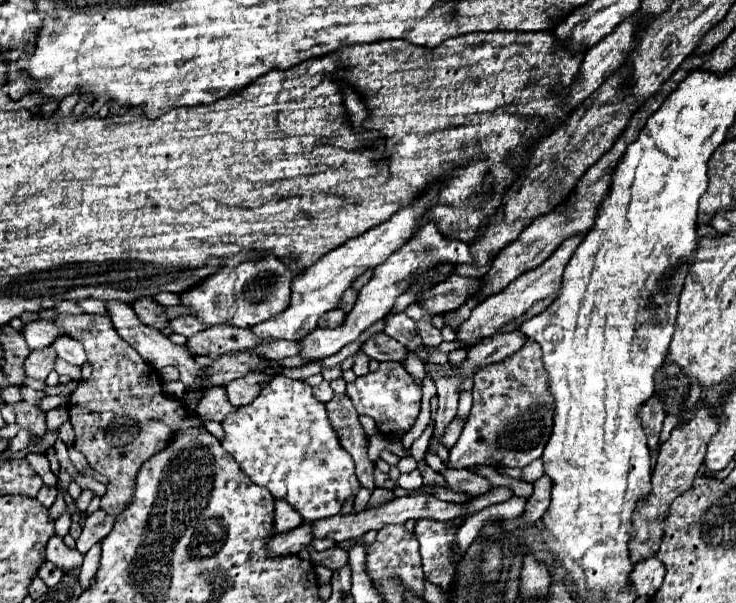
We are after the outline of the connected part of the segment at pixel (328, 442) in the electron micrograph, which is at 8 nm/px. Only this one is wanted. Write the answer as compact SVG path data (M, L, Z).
M274 374L272 380L264 384L260 394L250 404L238 406L220 424L224 428L224 438L220 440L220 444L234 456L240 470L254 484L268 488L276 500L288 502L304 518L304 522L336 516L342 504L348 498L356 496L360 490L360 482L354 474L352 456L348 456L348 452L342 448L324 402L314 396L312 386L304 380L292 380L284 374Z

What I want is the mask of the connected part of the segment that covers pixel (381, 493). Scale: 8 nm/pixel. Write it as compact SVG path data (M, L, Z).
M376 488L374 492L372 492L372 496L370 496L370 508L378 508L378 506L382 506L384 504L384 498L394 498L396 496L396 492L394 490L388 490L388 488Z

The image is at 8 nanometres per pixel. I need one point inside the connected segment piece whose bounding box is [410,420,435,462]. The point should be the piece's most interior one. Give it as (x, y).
(419, 447)

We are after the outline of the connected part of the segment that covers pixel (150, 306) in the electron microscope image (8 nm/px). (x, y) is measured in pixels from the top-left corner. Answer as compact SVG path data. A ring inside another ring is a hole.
M140 298L140 300L134 300L130 306L132 306L132 310L136 312L136 316L140 318L142 324L146 324L146 326L150 326L150 328L156 328L156 330L166 328L168 316L166 316L166 312L162 310L162 306L156 304L154 300L150 300L150 298Z

